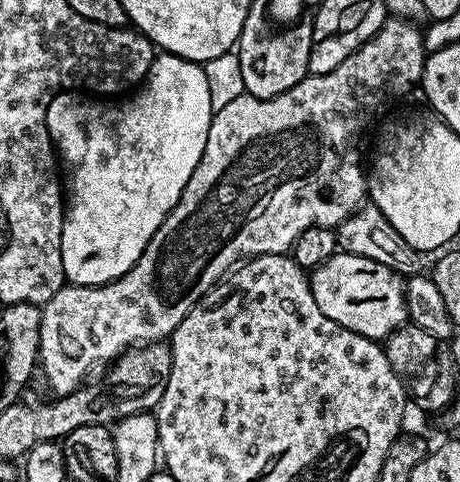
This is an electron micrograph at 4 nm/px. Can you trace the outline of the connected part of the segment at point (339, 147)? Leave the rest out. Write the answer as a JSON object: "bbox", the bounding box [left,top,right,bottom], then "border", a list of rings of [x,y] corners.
{"bbox":[38,18,428,396],"border":[[[387,18],[386,23],[378,32],[364,45],[355,49],[344,61],[340,61],[340,65],[336,65],[336,69],[332,69],[332,73],[307,74],[305,79],[292,85],[292,89],[271,99],[242,94],[224,106],[224,109],[214,112],[208,129],[208,145],[204,145],[204,157],[200,157],[200,165],[196,165],[192,177],[188,177],[188,185],[184,185],[184,193],[180,193],[180,201],[176,201],[176,205],[168,213],[168,217],[160,225],[160,229],[156,229],[156,233],[148,241],[144,253],[140,253],[136,265],[132,265],[132,269],[128,269],[128,273],[124,273],[119,279],[114,279],[111,283],[105,283],[99,287],[64,285],[42,307],[38,362],[40,371],[46,374],[46,383],[54,390],[55,396],[71,395],[78,390],[87,378],[85,375],[97,363],[105,364],[107,361],[113,361],[123,351],[135,345],[165,340],[174,332],[176,325],[180,325],[180,321],[184,321],[187,313],[213,289],[215,283],[223,278],[243,257],[287,254],[293,248],[296,237],[300,237],[300,233],[304,233],[304,229],[309,227],[337,228],[338,224],[347,219],[353,211],[357,211],[359,207],[363,206],[368,195],[368,175],[364,170],[364,163],[362,167],[362,134],[365,133],[366,126],[373,121],[374,114],[385,103],[390,103],[393,99],[408,94],[413,87],[415,90],[422,82],[422,70],[426,64],[428,52],[424,46],[423,32],[417,31],[413,27],[414,25],[409,19]]]}

